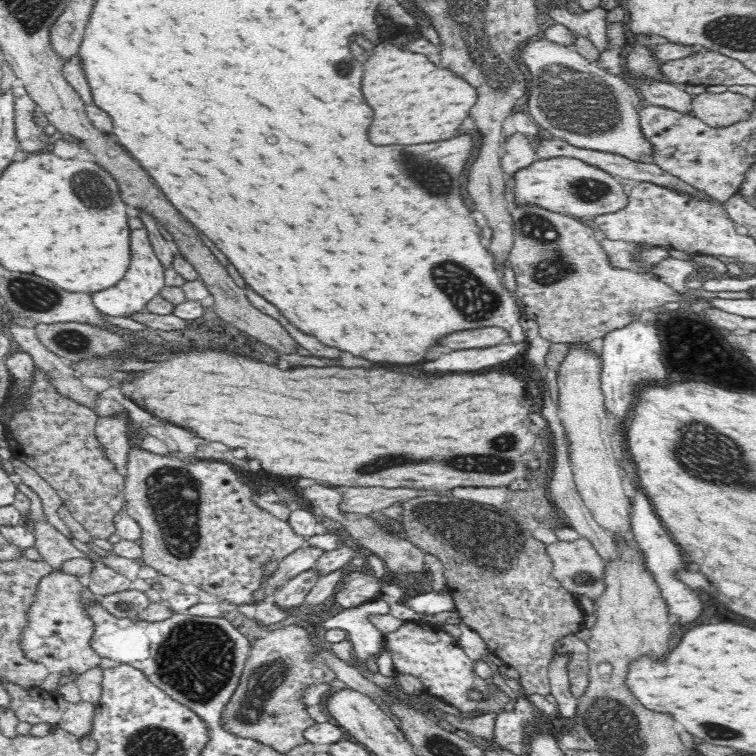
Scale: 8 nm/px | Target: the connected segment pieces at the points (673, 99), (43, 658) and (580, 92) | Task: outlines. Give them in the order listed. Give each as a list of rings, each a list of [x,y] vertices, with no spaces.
[[[638,79],[638,88],[645,98],[645,104],[661,106],[679,113],[692,114],[693,95],[684,91],[681,85],[672,83],[648,83]]]
[[[62,570],[45,576],[37,588],[35,600],[27,614],[27,625],[22,632],[21,647],[24,654],[30,660],[46,665],[50,673],[72,672],[74,676],[78,676],[90,668],[98,667],[100,655],[89,643],[94,633],[94,623],[84,609],[88,600],[97,601],[97,595],[80,578]]]
[[[546,39],[528,41],[522,50],[518,50],[518,58],[529,74],[527,113],[538,123],[538,130],[548,130],[554,137],[586,150],[609,151],[632,159],[637,159],[640,153],[642,156],[653,154],[651,144],[639,126],[639,109],[645,104],[638,100],[638,95],[624,78],[596,67],[574,49]]]

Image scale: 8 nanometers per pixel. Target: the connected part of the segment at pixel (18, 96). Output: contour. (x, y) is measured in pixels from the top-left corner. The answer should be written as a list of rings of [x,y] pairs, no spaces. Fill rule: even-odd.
[[[15,87],[10,91],[14,101],[16,136],[20,149],[26,151],[26,154],[32,154],[48,144],[49,136],[34,123],[32,114],[37,108],[26,89]]]

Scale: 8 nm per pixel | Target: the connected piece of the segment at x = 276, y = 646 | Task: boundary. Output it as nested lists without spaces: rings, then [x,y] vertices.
[[[288,625],[280,630],[265,633],[260,640],[251,644],[240,682],[232,696],[228,698],[226,706],[222,708],[222,727],[236,737],[258,741],[278,753],[287,753],[295,746],[306,743],[304,730],[315,724],[302,703],[302,690],[308,688],[310,684],[326,684],[336,677],[336,673],[326,663],[322,663],[314,657],[316,656],[314,646],[317,638],[314,631],[308,627]]]

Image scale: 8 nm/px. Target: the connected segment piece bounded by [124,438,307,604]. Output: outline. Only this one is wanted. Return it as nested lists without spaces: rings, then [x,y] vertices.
[[[133,438],[131,439],[133,443],[127,460],[126,474],[124,474],[126,496],[124,511],[141,526],[142,534],[138,543],[143,550],[141,563],[144,566],[158,569],[163,576],[168,576],[172,578],[172,580],[178,580],[178,582],[182,582],[182,584],[193,584],[196,589],[200,588],[200,590],[204,590],[204,592],[211,592],[212,594],[216,594],[216,596],[220,596],[220,598],[226,598],[226,600],[234,602],[234,604],[248,604],[248,602],[252,600],[254,590],[258,590],[265,578],[265,566],[272,561],[281,561],[295,550],[306,546],[307,539],[296,535],[296,533],[292,531],[292,527],[290,527],[288,521],[276,518],[271,512],[257,505],[258,503],[254,501],[254,498],[256,498],[259,493],[252,490],[248,482],[240,475],[239,470],[230,464],[228,460],[194,460],[190,462],[185,459],[180,459],[177,456],[170,456],[169,454],[161,455],[148,452],[138,447],[137,442],[135,442]]]

